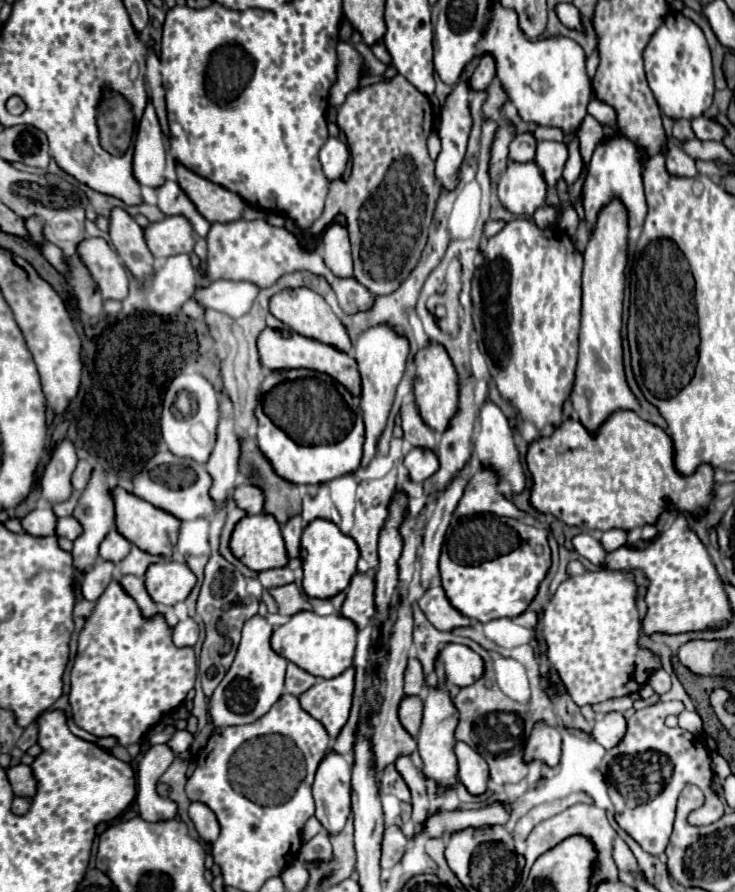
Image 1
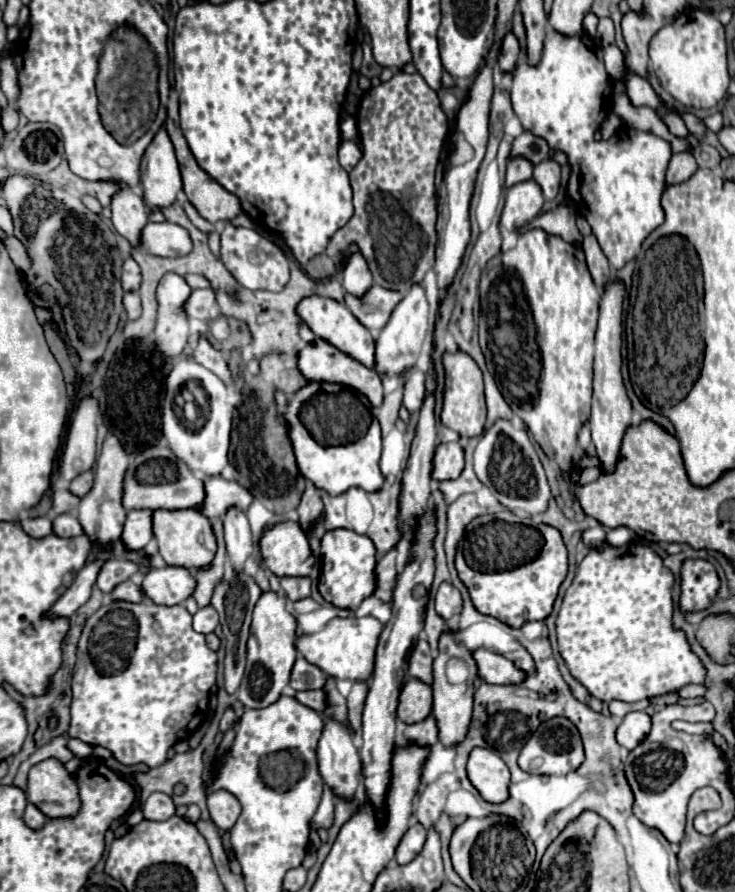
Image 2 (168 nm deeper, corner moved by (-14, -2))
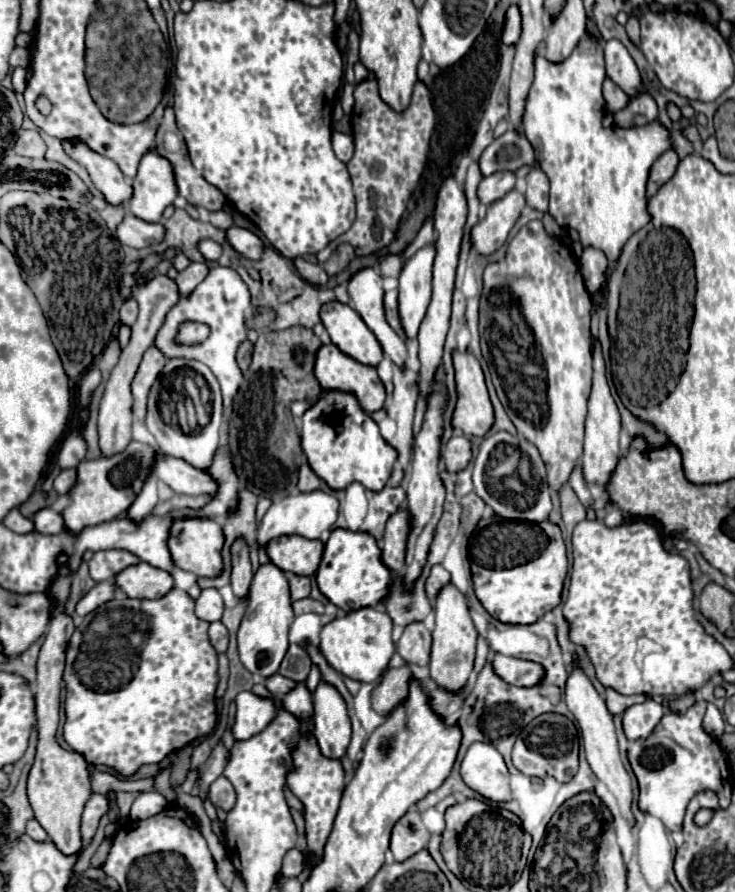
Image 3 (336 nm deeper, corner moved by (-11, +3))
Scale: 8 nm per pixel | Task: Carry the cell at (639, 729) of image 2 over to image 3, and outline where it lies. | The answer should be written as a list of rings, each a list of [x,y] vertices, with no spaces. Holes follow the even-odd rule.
[[[647,699],[641,705],[631,705],[623,713],[625,737],[629,741],[635,741],[635,739],[651,735],[651,731],[655,729],[655,725],[659,723],[661,717],[663,717],[663,707],[659,703],[655,703],[653,699]]]

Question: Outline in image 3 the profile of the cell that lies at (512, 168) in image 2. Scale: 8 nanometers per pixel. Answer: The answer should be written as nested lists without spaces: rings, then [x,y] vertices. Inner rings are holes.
[[[497,171],[491,177],[485,177],[479,185],[479,199],[483,203],[493,203],[507,195],[515,187],[515,173],[513,171]]]

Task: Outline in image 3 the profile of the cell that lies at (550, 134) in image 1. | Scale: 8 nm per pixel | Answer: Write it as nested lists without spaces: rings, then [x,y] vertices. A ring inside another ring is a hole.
[[[509,129],[483,151],[479,165],[483,177],[495,171],[517,171],[525,165],[535,165],[535,149],[525,135]]]

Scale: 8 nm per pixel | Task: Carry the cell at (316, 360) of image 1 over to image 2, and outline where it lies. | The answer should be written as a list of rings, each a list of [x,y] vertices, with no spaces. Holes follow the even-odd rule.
[[[316,338],[306,348],[300,350],[300,354],[298,354],[298,368],[306,376],[306,380],[310,380],[310,382],[344,384],[344,386],[350,386],[350,388],[362,392],[370,400],[370,404],[374,408],[378,408],[382,404],[382,380],[380,380],[380,374],[376,370],[372,370],[372,368],[366,368],[358,360],[346,356],[344,352],[340,352],[338,348],[334,348],[332,344],[328,344],[322,338]]]

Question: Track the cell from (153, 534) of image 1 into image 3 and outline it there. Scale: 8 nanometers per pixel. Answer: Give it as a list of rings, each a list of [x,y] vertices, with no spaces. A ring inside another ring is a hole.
[[[175,519],[175,523],[171,525],[171,535],[167,545],[175,567],[191,571],[197,577],[215,577],[221,573],[223,533],[221,533],[221,525],[217,525],[213,519]]]

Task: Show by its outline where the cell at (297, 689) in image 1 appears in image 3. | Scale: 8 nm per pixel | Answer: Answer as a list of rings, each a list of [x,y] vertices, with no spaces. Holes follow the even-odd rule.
[[[291,645],[283,663],[281,663],[281,669],[279,673],[287,679],[293,679],[293,681],[305,681],[307,675],[311,671],[311,659],[307,655],[307,651],[301,647],[301,645]]]

